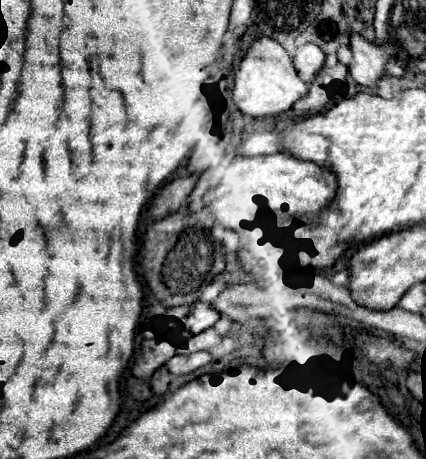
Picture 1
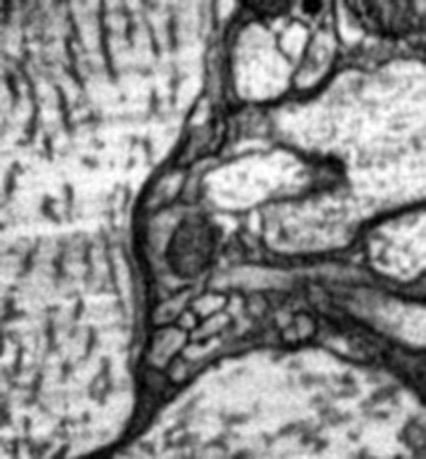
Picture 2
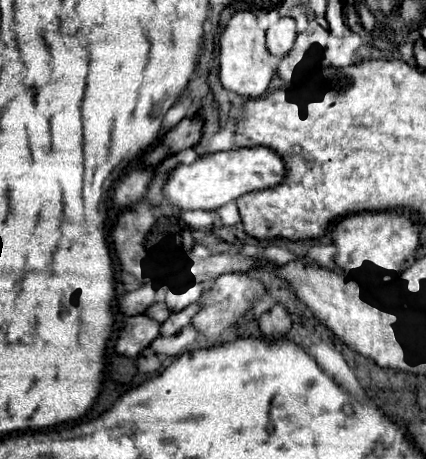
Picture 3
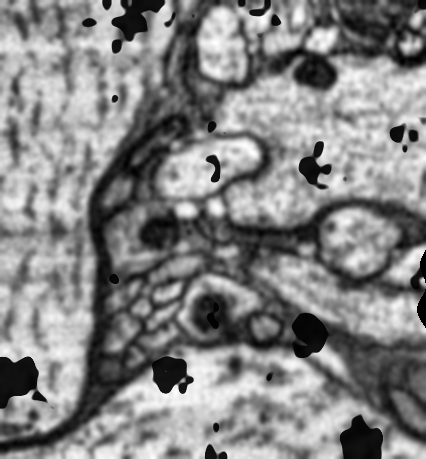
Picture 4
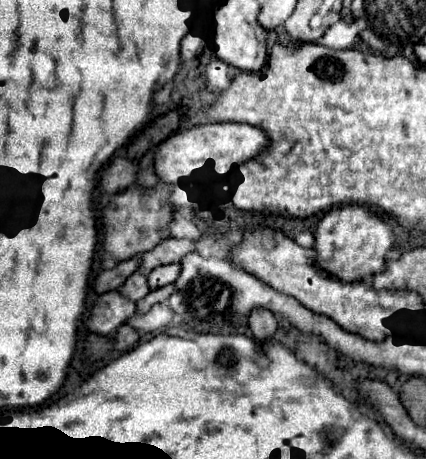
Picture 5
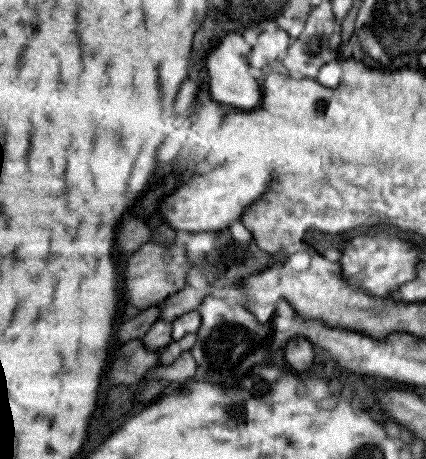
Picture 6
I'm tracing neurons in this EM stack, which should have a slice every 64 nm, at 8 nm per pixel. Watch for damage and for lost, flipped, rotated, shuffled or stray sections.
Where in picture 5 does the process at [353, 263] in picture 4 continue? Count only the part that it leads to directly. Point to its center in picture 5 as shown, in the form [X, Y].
[351, 242]

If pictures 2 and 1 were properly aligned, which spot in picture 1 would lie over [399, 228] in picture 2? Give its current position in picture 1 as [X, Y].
[377, 254]

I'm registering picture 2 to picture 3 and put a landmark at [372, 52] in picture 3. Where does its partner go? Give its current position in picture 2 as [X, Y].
[383, 53]

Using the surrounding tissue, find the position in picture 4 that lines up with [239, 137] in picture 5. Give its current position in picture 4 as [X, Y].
[225, 150]

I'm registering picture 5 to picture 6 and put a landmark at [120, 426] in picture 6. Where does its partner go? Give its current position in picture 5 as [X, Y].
[89, 372]

